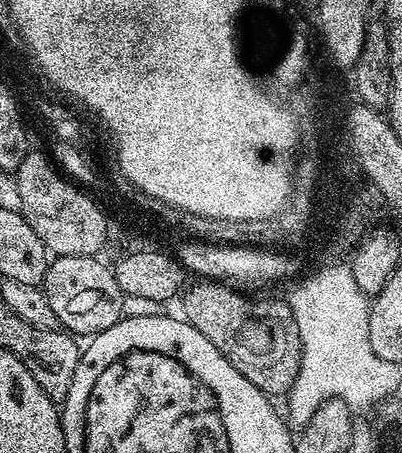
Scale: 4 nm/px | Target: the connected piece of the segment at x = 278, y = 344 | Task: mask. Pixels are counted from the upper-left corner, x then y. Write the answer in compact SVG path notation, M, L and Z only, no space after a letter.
M197 281L191 287L183 295L185 322L199 329L199 333L203 333L203 337L207 337L207 341L211 341L211 345L215 345L215 349L219 349L219 353L223 353L223 357L227 357L227 361L263 394L288 396L301 364L299 329L292 319L288 302L284 298L250 297L244 290L216 281Z

